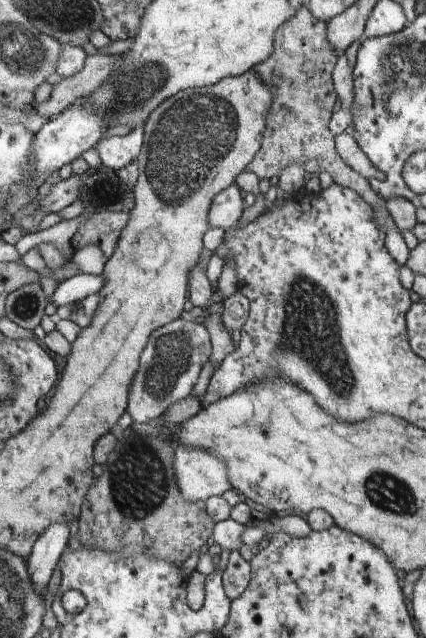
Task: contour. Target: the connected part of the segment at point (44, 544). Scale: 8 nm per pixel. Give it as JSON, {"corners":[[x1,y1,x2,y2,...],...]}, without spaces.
{"corners":[[52,524,37,541,33,548,33,555,28,557,29,572,32,574,33,584,38,593,42,593,42,589,48,585,54,567,58,563,58,557,66,549,68,537,70,533,66,525]]}

